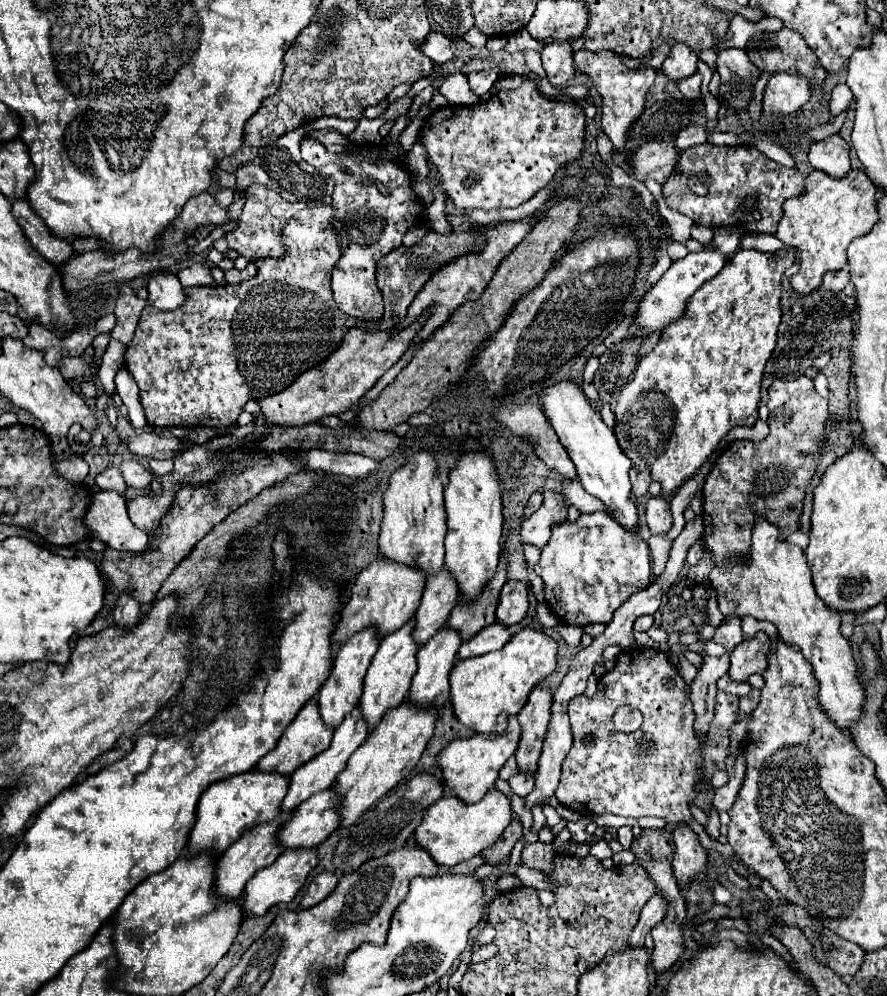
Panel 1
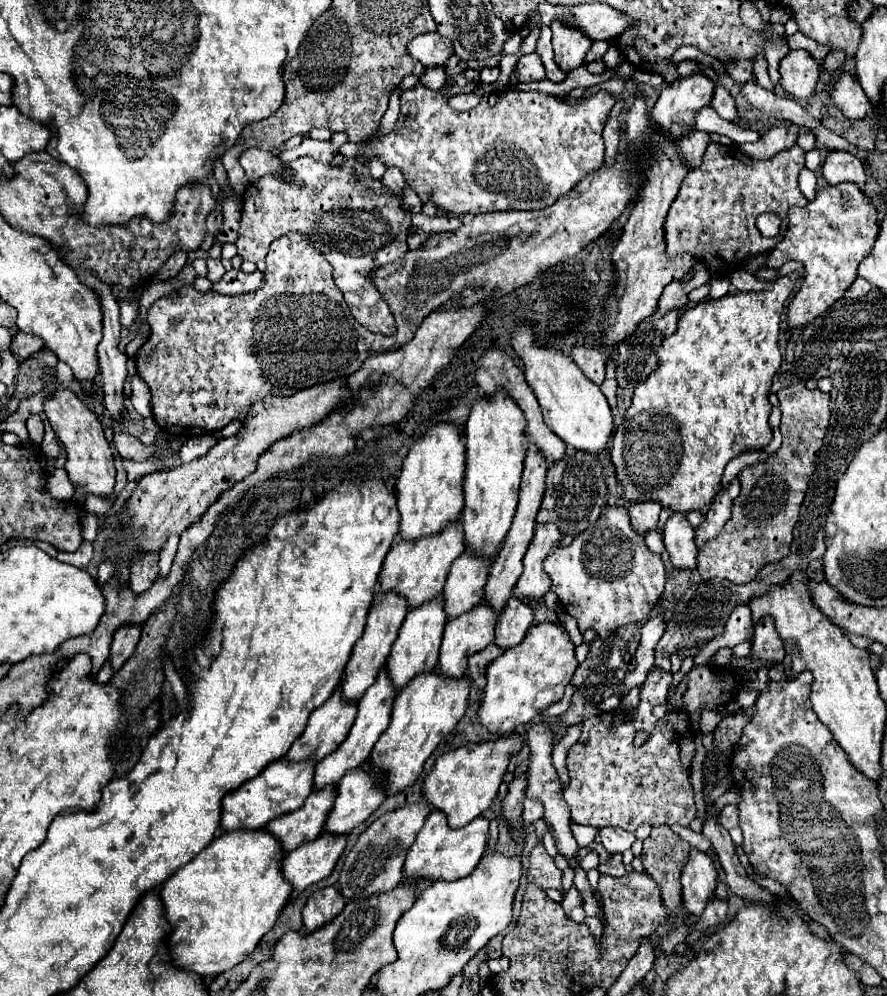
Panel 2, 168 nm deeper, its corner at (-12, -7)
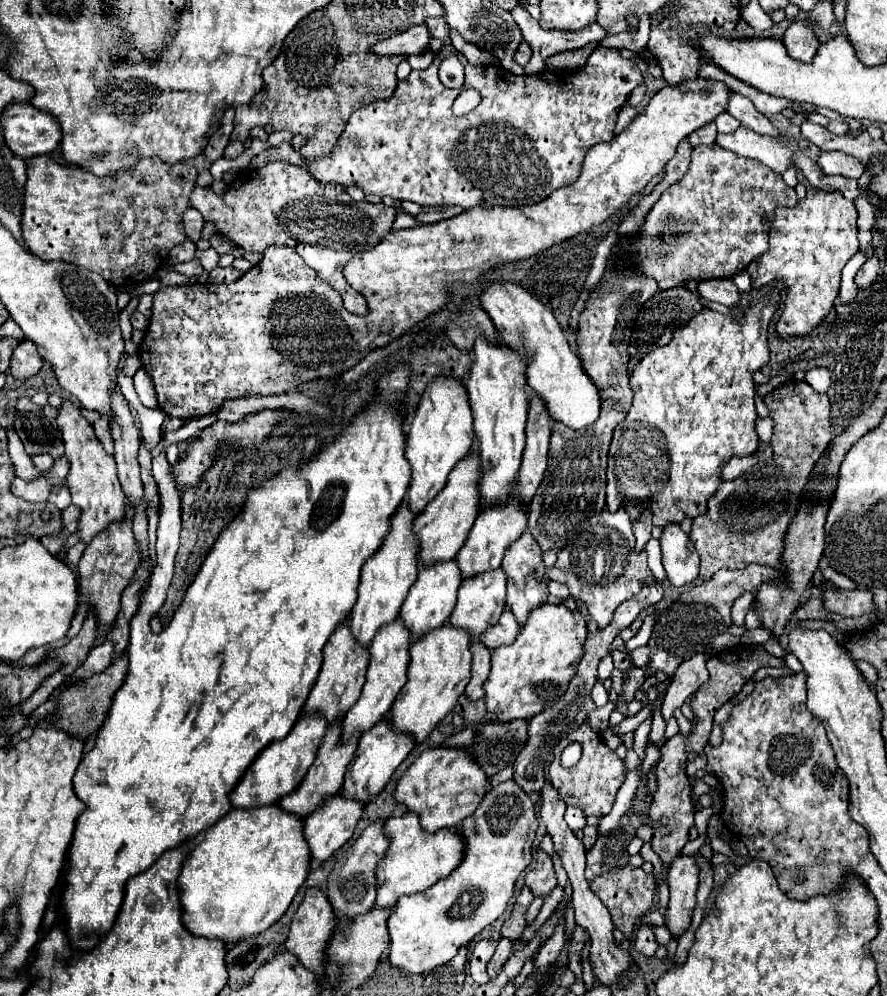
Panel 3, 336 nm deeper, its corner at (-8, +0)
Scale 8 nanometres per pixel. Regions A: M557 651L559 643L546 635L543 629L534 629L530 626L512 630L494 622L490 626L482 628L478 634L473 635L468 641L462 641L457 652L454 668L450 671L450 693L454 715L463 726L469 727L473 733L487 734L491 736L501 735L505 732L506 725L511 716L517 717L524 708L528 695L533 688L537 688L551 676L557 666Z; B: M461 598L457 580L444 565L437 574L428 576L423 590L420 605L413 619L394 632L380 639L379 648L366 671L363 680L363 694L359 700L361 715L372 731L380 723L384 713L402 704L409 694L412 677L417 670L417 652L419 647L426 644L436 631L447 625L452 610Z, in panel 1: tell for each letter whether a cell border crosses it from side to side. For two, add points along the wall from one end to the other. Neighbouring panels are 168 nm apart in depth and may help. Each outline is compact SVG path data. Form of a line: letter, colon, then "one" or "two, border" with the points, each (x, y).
A: two, border (514, 630), (508, 641), (499, 649), (458, 660)
B: two, border (413, 619), (412, 639), (419, 646)

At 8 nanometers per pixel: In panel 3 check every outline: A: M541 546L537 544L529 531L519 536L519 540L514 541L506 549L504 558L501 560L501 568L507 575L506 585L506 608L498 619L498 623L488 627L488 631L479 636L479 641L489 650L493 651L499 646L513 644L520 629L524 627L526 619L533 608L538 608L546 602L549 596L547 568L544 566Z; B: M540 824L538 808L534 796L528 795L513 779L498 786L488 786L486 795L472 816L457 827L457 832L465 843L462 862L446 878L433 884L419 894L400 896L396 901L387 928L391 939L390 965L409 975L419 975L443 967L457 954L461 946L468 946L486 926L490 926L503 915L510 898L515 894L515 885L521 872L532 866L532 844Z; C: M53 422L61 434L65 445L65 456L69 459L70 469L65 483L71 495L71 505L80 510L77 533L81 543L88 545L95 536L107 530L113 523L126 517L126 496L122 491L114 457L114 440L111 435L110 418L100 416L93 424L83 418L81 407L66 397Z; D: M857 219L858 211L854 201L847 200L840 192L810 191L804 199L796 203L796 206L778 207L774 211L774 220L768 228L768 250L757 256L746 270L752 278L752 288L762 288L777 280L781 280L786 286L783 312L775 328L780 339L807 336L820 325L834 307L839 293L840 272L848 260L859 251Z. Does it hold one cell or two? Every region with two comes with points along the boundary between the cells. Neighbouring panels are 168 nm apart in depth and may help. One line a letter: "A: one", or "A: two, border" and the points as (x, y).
A: two, border (506, 607), (514, 617), (521, 628)
B: one
C: two, border (92, 424), (90, 426), (95, 437), (103, 449), (110, 455)
D: one

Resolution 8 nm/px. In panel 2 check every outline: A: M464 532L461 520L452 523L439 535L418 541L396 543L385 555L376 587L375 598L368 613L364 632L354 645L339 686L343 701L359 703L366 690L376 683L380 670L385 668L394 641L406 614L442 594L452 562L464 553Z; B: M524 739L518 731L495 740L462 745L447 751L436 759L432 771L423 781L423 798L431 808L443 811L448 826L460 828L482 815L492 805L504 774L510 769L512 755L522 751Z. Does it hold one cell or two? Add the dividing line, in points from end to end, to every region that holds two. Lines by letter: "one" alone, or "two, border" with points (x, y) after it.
A: two, border (375, 596), (387, 593), (397, 594), (405, 600), (408, 612)
B: one

